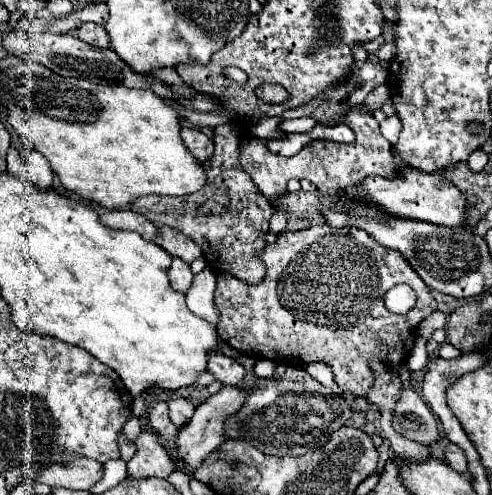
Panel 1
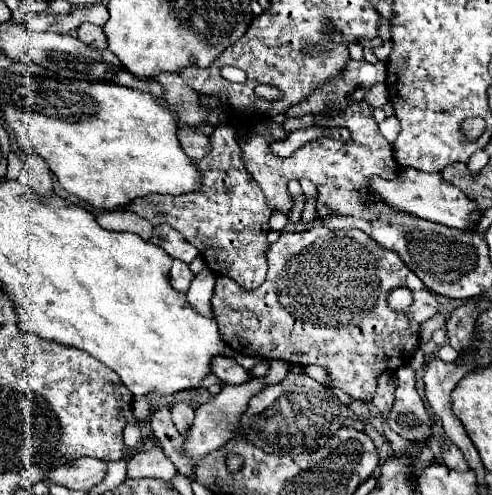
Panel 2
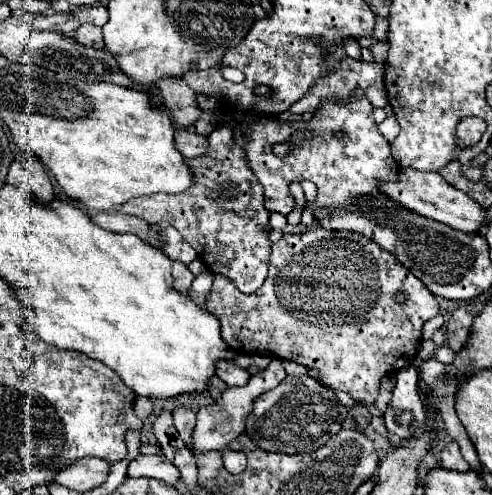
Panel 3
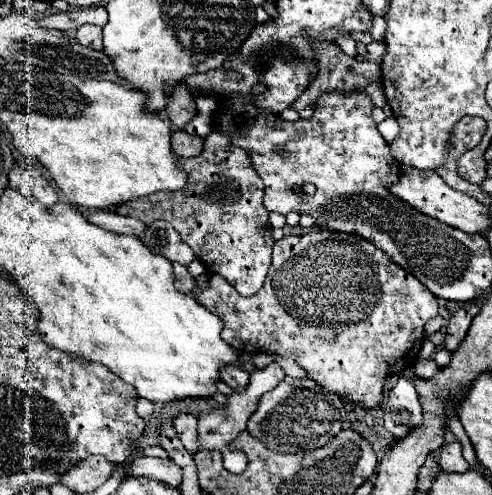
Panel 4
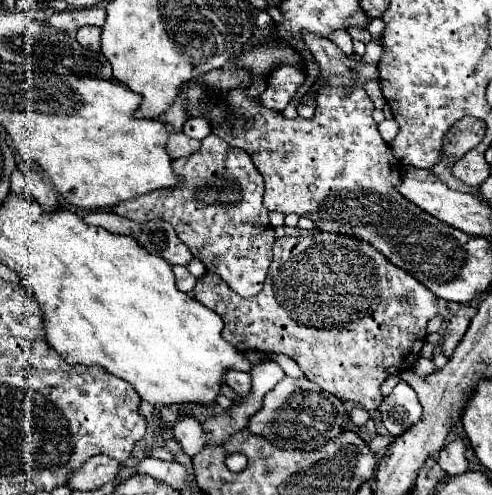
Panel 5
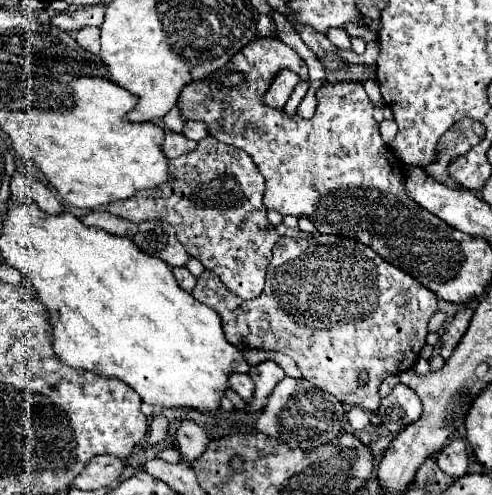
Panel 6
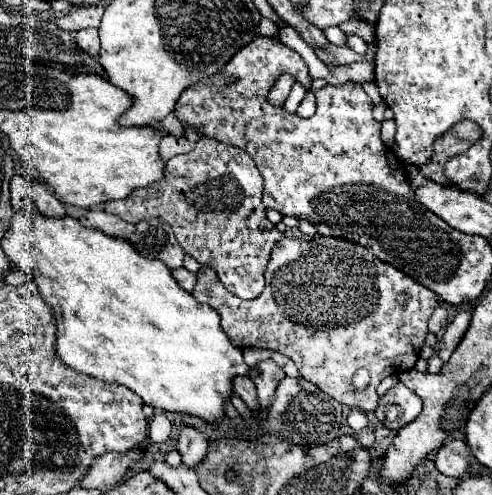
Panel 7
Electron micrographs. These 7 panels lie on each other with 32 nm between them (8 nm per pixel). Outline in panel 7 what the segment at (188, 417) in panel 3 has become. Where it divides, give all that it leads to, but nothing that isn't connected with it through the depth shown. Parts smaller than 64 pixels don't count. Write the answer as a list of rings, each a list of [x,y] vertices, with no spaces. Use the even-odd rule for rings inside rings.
[[[192,428],[182,430],[182,434],[178,438],[178,452],[182,456],[184,466],[194,468],[196,464],[200,464],[206,456],[206,448],[208,448],[208,442],[202,432],[192,430]]]

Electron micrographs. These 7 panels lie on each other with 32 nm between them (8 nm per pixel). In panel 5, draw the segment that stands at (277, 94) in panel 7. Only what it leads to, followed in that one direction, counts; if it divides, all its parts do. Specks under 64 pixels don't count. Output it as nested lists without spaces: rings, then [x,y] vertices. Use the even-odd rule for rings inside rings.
[[[280,66],[276,68],[268,78],[268,88],[260,96],[260,102],[266,108],[272,108],[276,112],[282,112],[290,98],[296,94],[296,88],[306,80],[306,74],[302,70],[296,70],[292,66]]]

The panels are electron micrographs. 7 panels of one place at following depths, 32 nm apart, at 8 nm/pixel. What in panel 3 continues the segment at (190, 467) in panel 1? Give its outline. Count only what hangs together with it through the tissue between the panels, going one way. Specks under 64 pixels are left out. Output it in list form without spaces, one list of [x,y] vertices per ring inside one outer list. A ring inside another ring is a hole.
[[[274,358],[262,372],[250,376],[250,382],[246,386],[228,388],[226,392],[222,392],[222,398],[216,404],[202,408],[196,414],[192,454],[208,452],[208,450],[220,450],[225,456],[225,465],[231,474],[239,474],[244,471],[247,465],[245,454],[230,450],[229,444],[232,440],[236,440],[236,436],[240,436],[240,432],[244,430],[244,416],[248,416],[248,412],[252,412],[252,400],[256,396],[260,396],[260,392],[268,392],[268,388],[276,388],[276,384],[280,384],[284,378],[286,378],[286,372],[284,372],[282,364]]]

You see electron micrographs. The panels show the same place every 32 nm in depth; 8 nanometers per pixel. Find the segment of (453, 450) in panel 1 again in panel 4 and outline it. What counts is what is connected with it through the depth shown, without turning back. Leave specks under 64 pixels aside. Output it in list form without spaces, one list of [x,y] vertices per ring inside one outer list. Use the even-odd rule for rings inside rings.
[[[460,442],[446,444],[440,452],[440,462],[438,464],[444,472],[466,472],[468,462],[462,456],[462,444]]]

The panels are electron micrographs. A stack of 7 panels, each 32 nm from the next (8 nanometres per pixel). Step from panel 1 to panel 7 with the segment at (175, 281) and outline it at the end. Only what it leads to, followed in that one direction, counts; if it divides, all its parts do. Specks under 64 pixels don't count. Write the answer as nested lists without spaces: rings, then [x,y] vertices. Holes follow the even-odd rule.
[[[176,268],[176,270],[172,270],[172,276],[182,290],[186,290],[186,292],[194,290],[194,284],[196,284],[196,274],[194,272],[190,272],[186,268]]]

